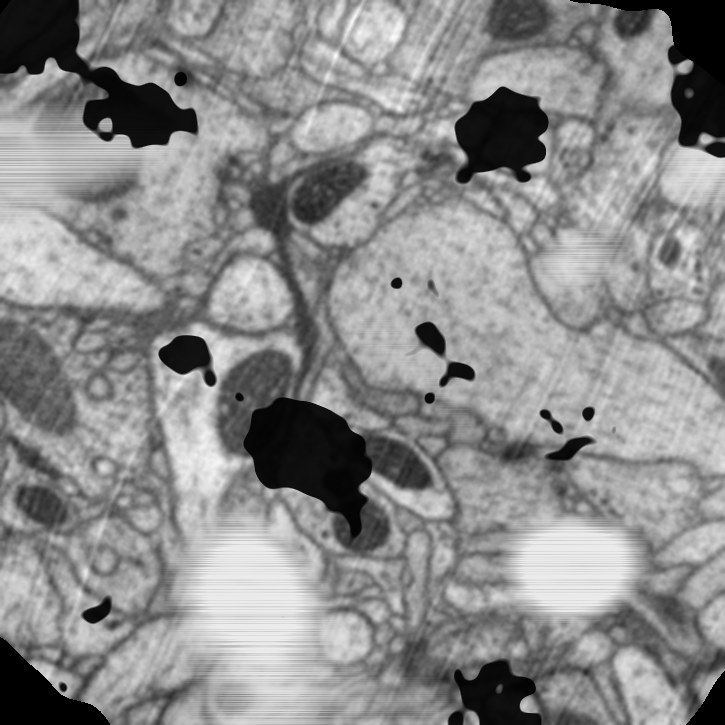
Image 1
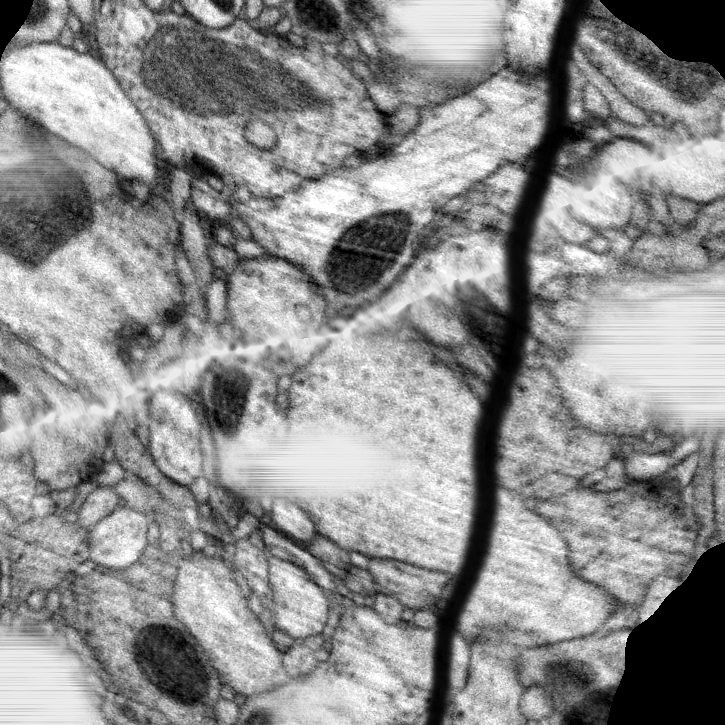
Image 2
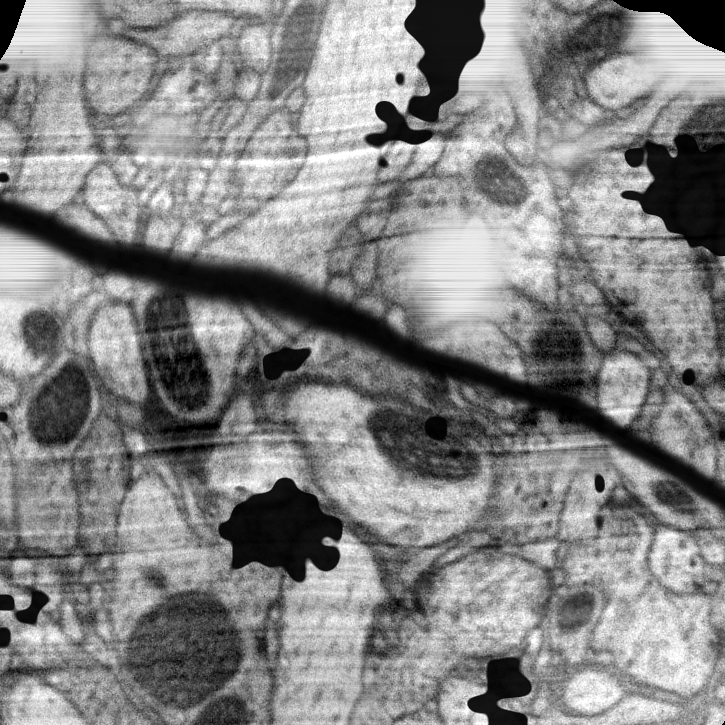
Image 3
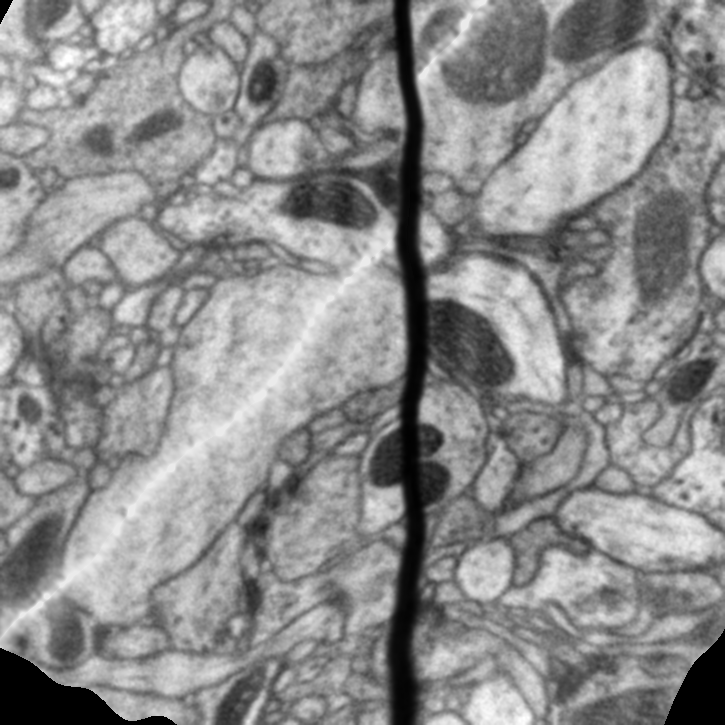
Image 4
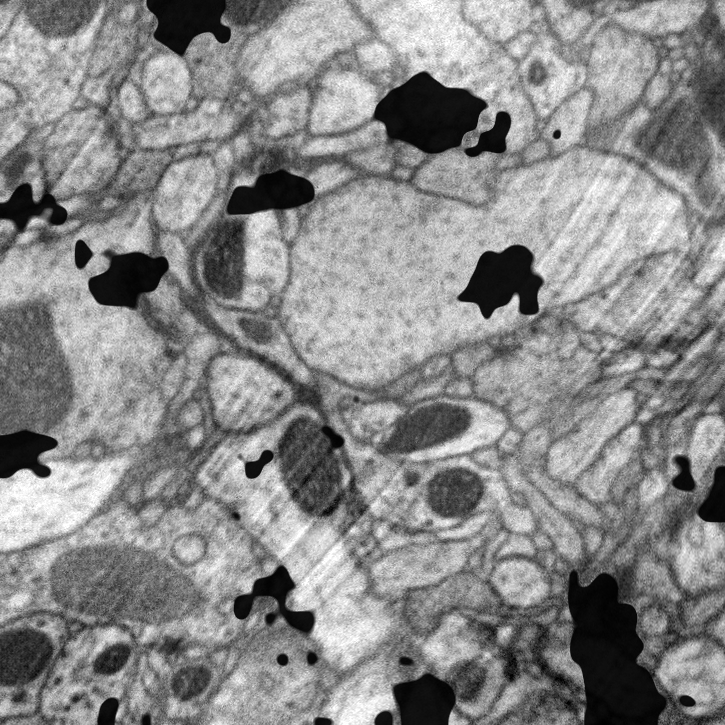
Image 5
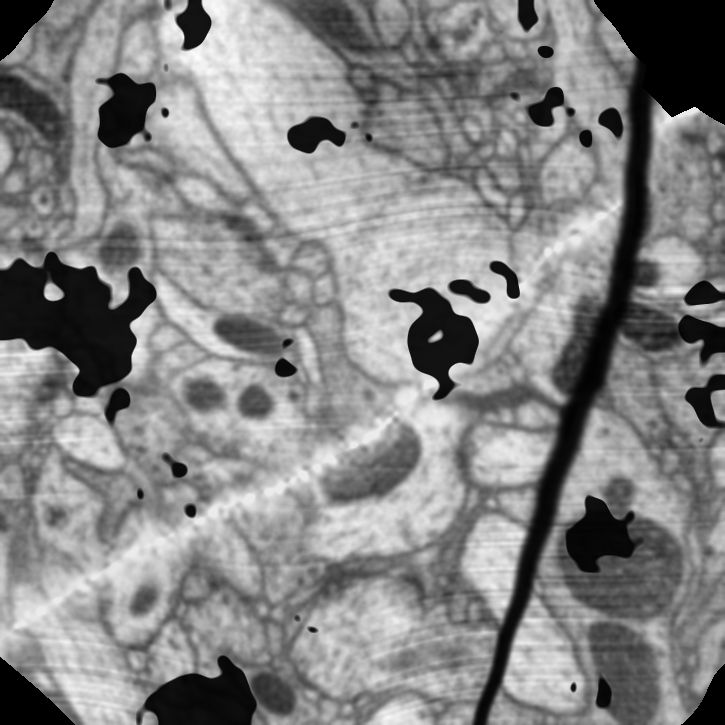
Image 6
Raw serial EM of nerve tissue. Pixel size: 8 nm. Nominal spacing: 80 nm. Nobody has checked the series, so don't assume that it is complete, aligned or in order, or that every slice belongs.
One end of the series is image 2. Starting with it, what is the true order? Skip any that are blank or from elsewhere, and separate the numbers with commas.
2, 5, 1, 4, 6, 3

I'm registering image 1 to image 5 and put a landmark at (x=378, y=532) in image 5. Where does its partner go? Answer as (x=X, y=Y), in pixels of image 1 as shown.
(x=273, y=510)

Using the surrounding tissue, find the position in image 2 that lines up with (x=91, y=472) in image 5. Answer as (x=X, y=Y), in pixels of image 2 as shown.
(x=140, y=173)

